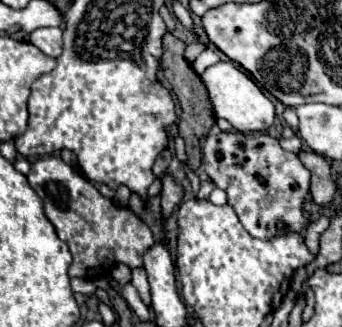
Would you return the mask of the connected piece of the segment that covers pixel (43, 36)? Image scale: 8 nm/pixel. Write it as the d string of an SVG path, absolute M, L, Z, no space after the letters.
M42 27L30 33L30 43L36 45L42 53L58 57L62 53L62 29L60 27Z

